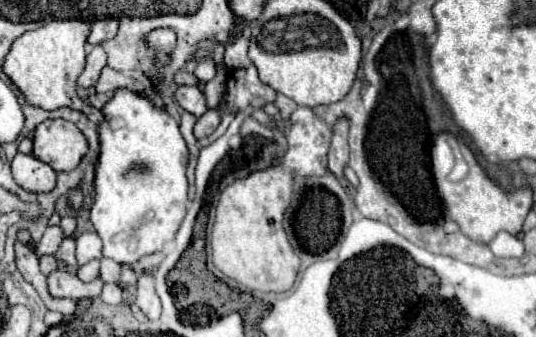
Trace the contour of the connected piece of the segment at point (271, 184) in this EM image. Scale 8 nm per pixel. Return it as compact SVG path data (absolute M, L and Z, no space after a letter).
M298 107L296 111L292 111L290 121L276 125L286 141L288 141L288 149L274 159L274 163L262 171L254 171L244 179L236 179L234 183L230 183L222 193L220 193L220 201L216 205L216 221L214 221L214 229L212 229L212 261L214 265L230 279L246 285L248 289L254 291L288 291L292 289L298 269L300 269L300 261L298 257L294 257L294 249L290 249L290 241L286 241L286 233L282 229L282 213L291 205L292 181L294 177L320 177L322 173L328 173L326 167L326 155L330 149L330 133L332 127L326 125L324 119L320 119L310 107Z

